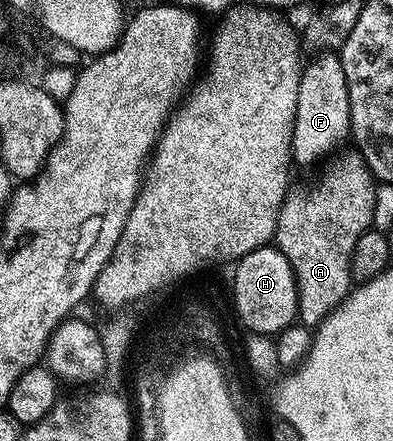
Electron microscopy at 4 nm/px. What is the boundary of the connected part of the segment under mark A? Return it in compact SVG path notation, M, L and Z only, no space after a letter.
M358 152L336 157L327 175L308 194L288 193L279 209L274 245L289 260L299 289L298 321L318 328L353 289L351 257L361 236L375 220L377 181Z

